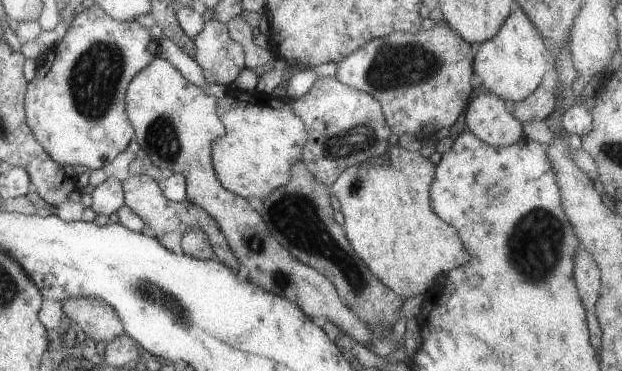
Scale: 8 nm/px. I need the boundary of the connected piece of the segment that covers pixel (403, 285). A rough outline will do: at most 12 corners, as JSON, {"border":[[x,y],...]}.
{"border":[[399,145],[329,187],[357,255],[402,299],[469,263]]}

